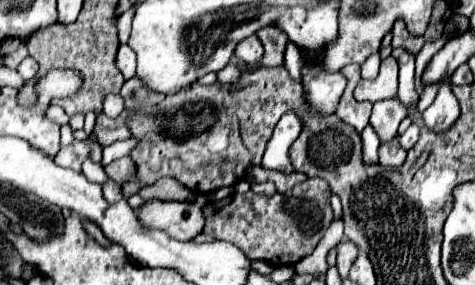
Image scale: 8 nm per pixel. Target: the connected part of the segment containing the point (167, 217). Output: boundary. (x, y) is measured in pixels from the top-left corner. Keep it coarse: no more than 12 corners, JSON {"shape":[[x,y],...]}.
{"shape":[[150,199],[134,213],[146,229],[190,241],[204,227],[202,207]]}

